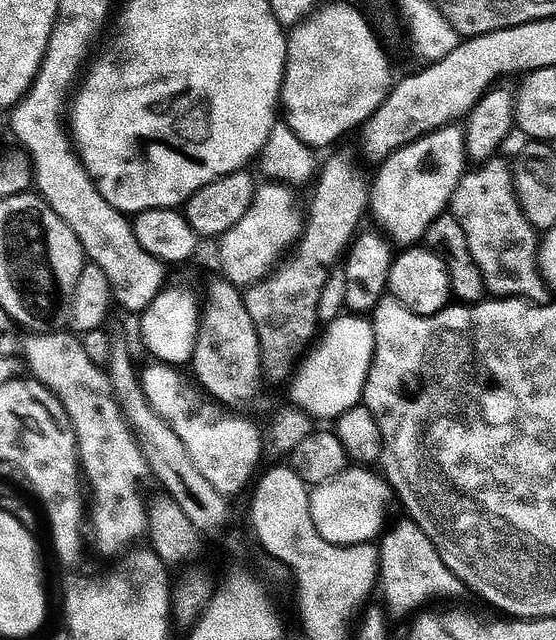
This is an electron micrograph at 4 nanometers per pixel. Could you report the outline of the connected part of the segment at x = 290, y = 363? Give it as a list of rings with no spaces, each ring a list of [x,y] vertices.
[[[334,154],[330,159],[323,161],[320,166],[320,175],[317,177],[318,188],[314,192],[314,203],[308,206],[308,221],[305,223],[301,238],[292,253],[262,282],[249,287],[245,291],[248,316],[256,324],[256,332],[260,336],[262,349],[262,369],[265,377],[274,382],[289,383],[299,367],[299,363],[306,358],[316,335],[320,330],[317,309],[320,296],[331,273],[339,265],[340,259],[347,253],[348,247],[354,242],[359,233],[358,225],[362,217],[367,217],[370,209],[371,179],[346,154]]]

